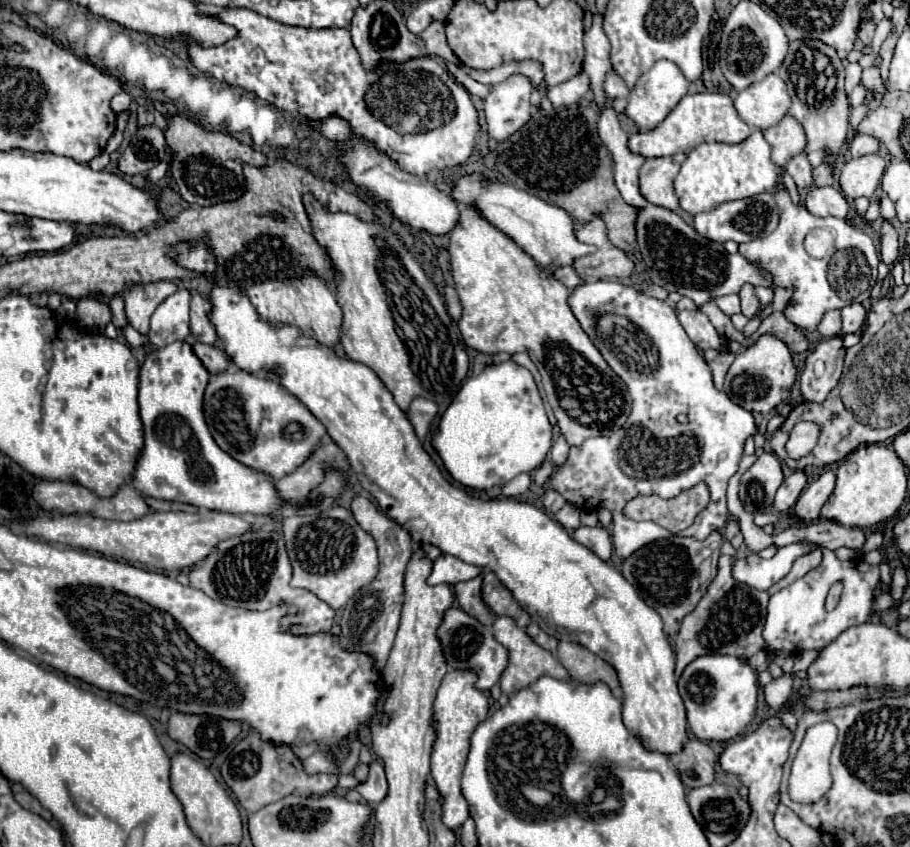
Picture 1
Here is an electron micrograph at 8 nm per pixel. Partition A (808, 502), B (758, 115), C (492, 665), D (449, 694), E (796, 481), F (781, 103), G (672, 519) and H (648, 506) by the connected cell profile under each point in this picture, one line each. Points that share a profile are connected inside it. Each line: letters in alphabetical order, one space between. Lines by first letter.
A
B F
C
D
E
G H

